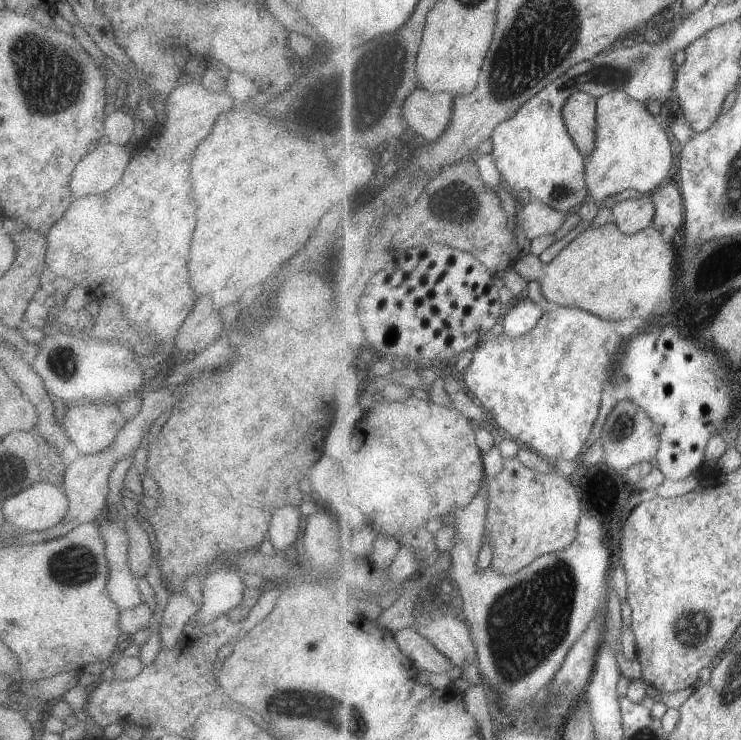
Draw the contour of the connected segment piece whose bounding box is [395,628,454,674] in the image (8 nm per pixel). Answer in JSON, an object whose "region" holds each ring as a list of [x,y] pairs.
{"region":[[[417,628],[401,629],[395,633],[396,641],[418,670],[435,674],[446,674],[451,670],[451,660],[431,639],[422,635]]]}

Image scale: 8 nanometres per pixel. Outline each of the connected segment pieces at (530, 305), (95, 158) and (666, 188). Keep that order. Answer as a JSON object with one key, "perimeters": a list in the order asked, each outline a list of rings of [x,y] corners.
{"perimeters":[[[[523,299],[508,309],[503,320],[503,332],[512,337],[527,334],[545,313],[533,299]]],[[[105,143],[88,152],[70,174],[69,188],[74,198],[82,195],[102,195],[115,186],[123,174],[131,154],[123,145]]],[[[664,184],[651,195],[656,204],[656,215],[653,226],[663,230],[665,226],[672,226],[676,230],[681,228],[685,220],[686,210],[684,194],[678,184]]]]}

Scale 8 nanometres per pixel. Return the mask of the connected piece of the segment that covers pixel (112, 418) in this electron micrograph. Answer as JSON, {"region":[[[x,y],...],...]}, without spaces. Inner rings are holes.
{"region":[[[82,402],[66,408],[63,431],[71,440],[74,454],[90,455],[105,450],[125,421],[115,405]]]}

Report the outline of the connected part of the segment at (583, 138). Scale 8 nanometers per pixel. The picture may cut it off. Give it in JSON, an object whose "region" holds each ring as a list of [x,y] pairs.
{"region":[[[577,91],[564,105],[564,119],[576,145],[587,159],[596,150],[598,97]]]}

